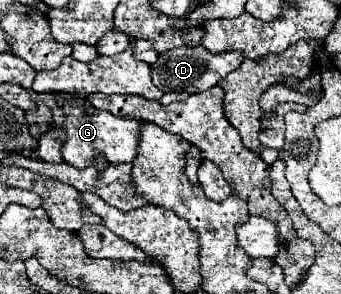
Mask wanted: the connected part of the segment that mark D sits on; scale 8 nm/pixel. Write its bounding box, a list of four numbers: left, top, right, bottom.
[151,46,243,94]

